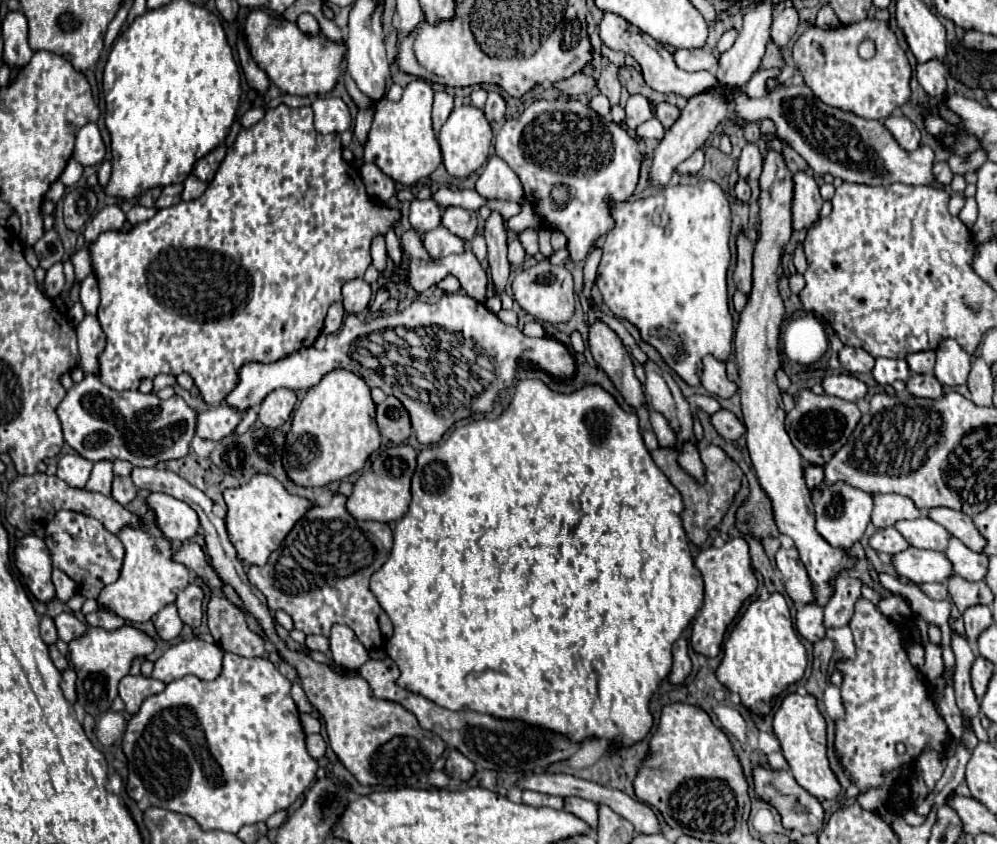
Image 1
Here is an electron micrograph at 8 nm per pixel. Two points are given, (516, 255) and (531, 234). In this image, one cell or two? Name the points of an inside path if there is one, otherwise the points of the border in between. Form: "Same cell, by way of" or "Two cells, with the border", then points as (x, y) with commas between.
Two cells, with the border (515, 236), (521, 242), (521, 245), (523, 245), (523, 249), (525, 249), (527, 257)

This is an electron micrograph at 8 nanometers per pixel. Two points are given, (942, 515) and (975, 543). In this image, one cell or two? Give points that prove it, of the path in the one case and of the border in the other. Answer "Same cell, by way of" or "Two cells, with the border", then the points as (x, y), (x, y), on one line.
Same cell, by way of (961, 526)

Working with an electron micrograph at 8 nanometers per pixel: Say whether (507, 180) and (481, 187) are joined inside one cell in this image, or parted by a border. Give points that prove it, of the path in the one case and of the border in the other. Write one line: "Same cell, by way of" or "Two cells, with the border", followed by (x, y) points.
Same cell, by way of (494, 185)

